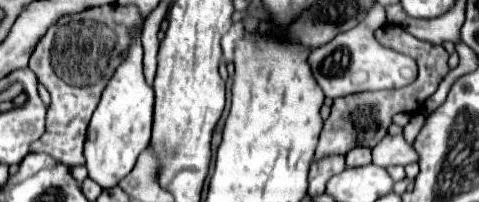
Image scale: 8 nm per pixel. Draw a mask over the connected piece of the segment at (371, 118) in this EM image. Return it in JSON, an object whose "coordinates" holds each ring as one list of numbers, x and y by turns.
{"coordinates":[[386,24,386,26,378,28,376,38,378,38,380,44,412,56,418,64,418,78,412,84,408,84,406,88,398,88,398,90,360,92,360,94,354,94,354,96,336,98,332,112,330,112,328,120,324,122,324,130,320,134,320,142,318,142,318,148,316,148,316,160,326,156,326,154,346,154,346,152,350,152,350,148,356,148,356,146,374,148,386,136,386,130,392,124,392,116,398,114,398,112,408,112,408,114,422,112,424,102,436,92,438,84,450,72,448,52,440,44,430,44,426,40,418,40,416,36,408,34,402,26]]}

